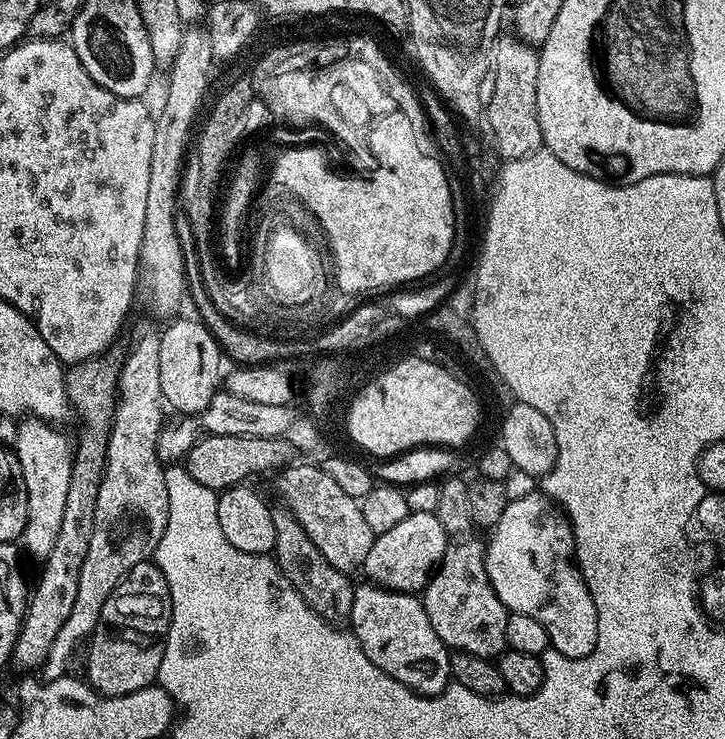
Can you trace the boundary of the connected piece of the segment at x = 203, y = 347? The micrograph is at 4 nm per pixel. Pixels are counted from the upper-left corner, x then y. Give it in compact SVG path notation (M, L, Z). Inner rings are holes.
M176 318L165 331L161 331L158 367L162 373L162 394L165 405L176 414L199 414L210 406L210 398L221 391L222 372L220 360L222 353L216 339L209 334L207 326L199 319L180 320Z

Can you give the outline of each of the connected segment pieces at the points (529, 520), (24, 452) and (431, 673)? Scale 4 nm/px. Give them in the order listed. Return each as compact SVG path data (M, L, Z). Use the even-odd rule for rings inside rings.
M540 490L528 492L517 500L516 497L509 499L491 536L492 541L487 541L484 554L486 574L490 578L490 586L494 586L494 594L498 594L509 613L530 614L530 618L536 619L542 630L546 630L549 645L555 651L566 654L566 658L581 660L590 655L598 642L598 610L576 567L576 539L572 536L572 524L561 512L560 505Z
M24 418L16 425L14 435L14 451L18 462L22 462L22 478L26 478L26 506L28 507L28 525L22 537L22 548L36 559L43 562L54 550L54 542L58 539L58 526L62 526L62 513L66 506L66 494L70 490L70 470L72 469L73 445L59 432L59 427L53 426L49 421L35 418Z
M375 582L363 583L357 583L354 587L350 631L362 646L366 658L370 658L370 662L378 666L378 670L402 682L402 686L420 696L436 696L442 690L446 690L452 680L450 649L442 642L442 638L438 638L438 634L434 634L434 626L430 626L430 618L426 618L423 599L411 592L395 592L392 588L381 588Z

